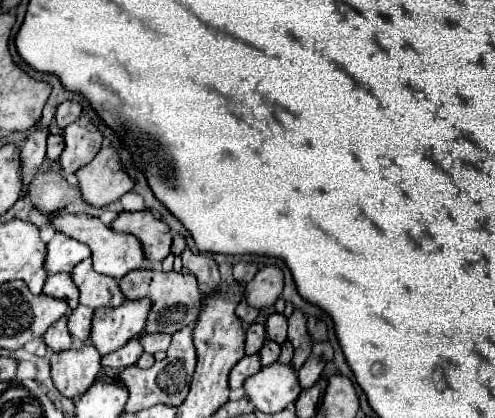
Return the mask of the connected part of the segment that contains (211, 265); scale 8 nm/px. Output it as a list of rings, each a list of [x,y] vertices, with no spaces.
[[[185,248],[185,252],[181,254],[181,260],[183,260],[183,266],[197,278],[203,296],[211,296],[219,290],[221,278],[213,258],[209,258],[207,254],[193,254],[189,248]]]

